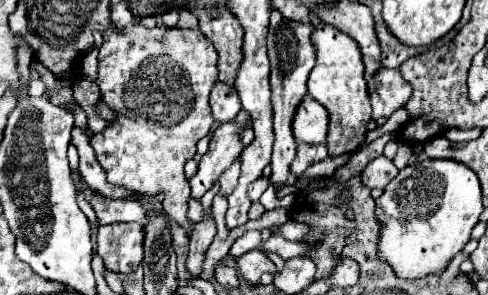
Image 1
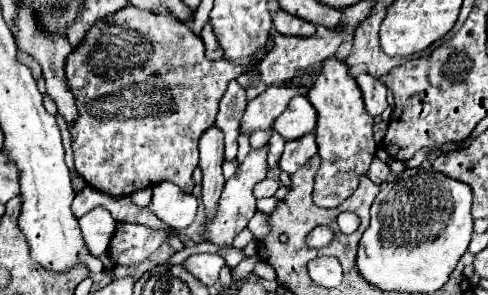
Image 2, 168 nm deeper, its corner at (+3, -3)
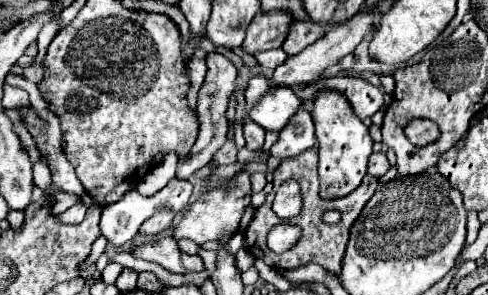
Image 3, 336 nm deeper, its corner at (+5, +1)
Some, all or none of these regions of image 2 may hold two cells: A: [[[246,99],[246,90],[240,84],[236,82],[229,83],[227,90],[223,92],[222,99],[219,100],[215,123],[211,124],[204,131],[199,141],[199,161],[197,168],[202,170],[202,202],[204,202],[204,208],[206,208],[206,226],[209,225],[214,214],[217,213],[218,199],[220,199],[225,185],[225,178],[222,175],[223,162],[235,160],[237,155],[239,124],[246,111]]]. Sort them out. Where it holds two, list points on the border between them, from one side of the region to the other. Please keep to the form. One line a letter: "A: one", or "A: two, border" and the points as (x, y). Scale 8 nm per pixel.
A: two, border (215, 123), (223, 133), (223, 161)

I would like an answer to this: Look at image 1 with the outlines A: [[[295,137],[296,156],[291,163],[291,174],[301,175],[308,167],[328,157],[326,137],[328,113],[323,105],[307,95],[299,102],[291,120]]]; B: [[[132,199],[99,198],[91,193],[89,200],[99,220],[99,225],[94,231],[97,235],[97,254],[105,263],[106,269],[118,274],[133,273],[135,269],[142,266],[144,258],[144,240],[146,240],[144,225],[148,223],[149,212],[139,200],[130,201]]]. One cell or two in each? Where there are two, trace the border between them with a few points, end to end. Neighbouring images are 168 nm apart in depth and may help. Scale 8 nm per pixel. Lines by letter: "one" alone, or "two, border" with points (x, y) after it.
A: two, border (297, 142), (323, 142), (325, 144)
B: two, border (99, 225), (117, 221), (134, 221), (143, 225)

